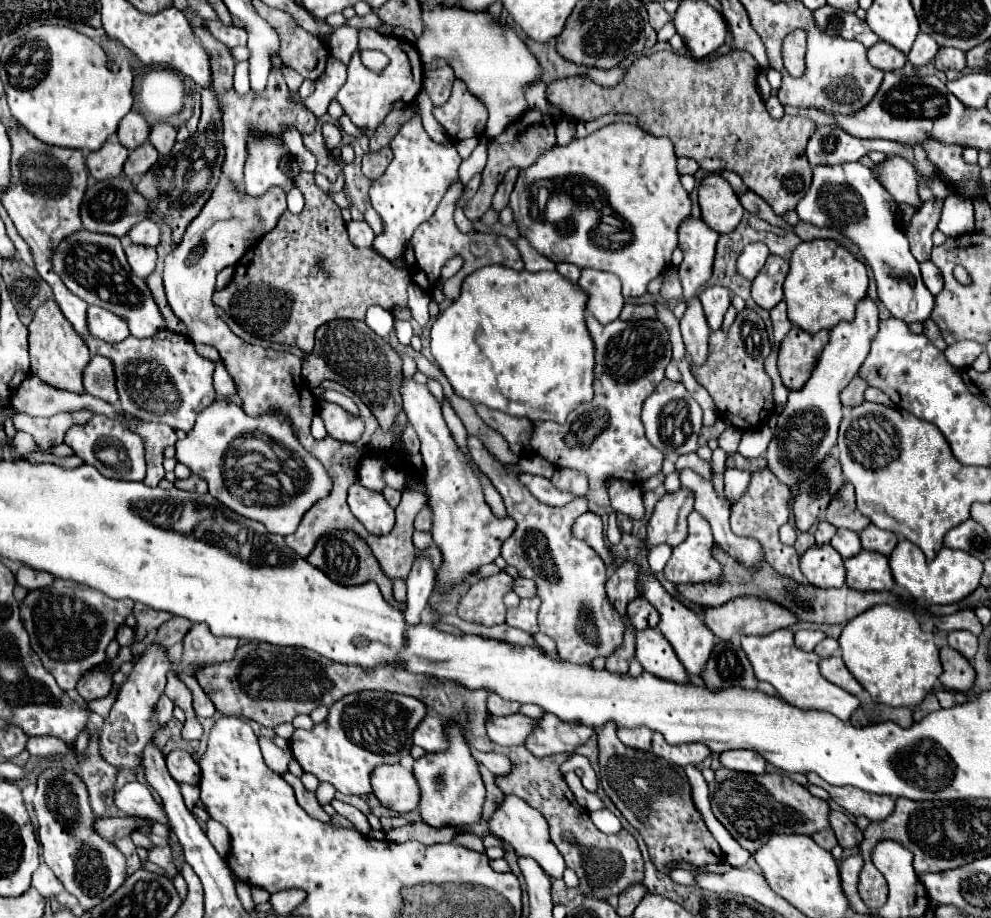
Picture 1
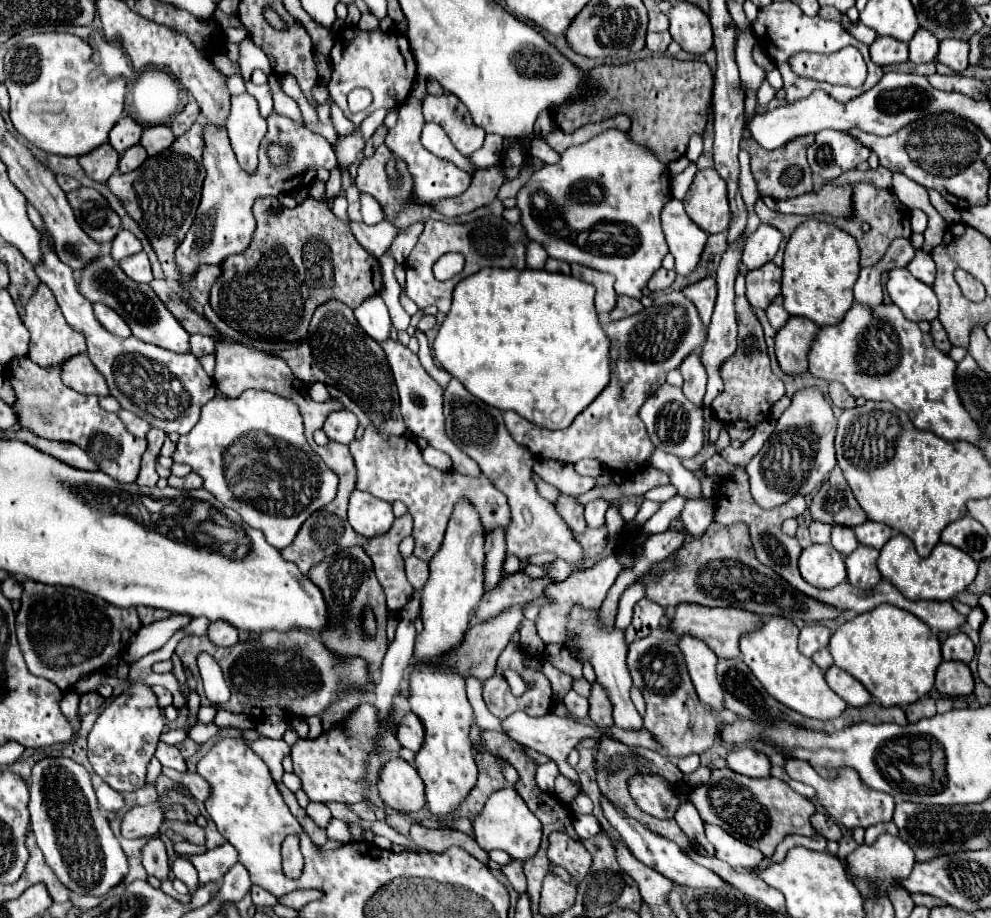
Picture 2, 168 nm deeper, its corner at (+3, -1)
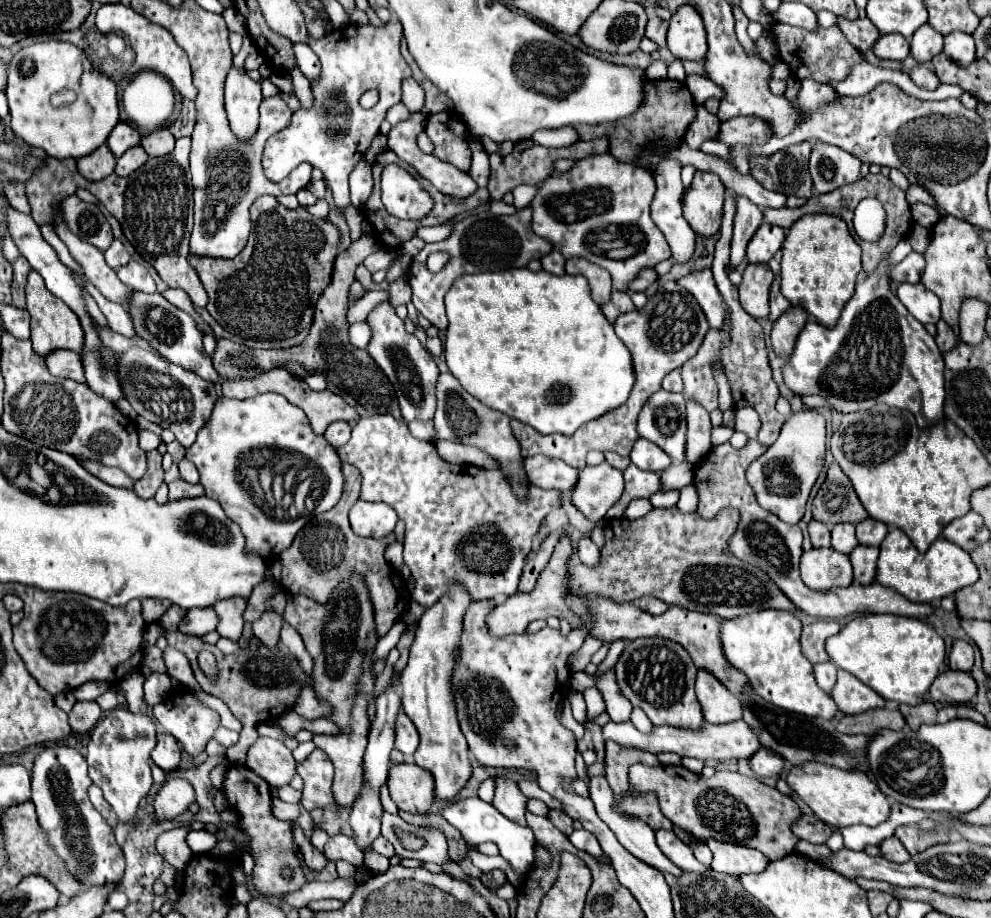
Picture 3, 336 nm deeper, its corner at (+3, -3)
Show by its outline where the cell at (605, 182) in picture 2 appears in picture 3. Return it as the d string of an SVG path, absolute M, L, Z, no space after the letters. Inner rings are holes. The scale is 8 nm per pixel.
M610 153L588 155L578 159L576 165L566 173L552 173L538 187L536 197L532 199L532 231L552 243L564 259L586 259L594 265L600 265L610 271L612 285L618 291L628 291L628 283L632 283L638 273L646 267L656 267L656 263L670 259L670 247L664 239L664 233L650 219L650 203L654 199L656 181L652 173L644 167L620 163Z

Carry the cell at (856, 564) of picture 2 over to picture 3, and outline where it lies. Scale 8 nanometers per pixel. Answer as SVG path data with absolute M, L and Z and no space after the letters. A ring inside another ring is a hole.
M858 545L850 553L850 561L854 567L854 581L860 585L870 585L876 579L876 561L878 561L878 547L864 547Z

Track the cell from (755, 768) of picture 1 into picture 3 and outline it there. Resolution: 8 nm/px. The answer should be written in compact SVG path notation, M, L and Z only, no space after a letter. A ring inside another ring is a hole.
M760 747L750 759L750 769L754 771L756 777L774 777L774 775L780 775L784 763L782 763L782 757L778 753L774 753L772 749L766 749L766 747Z

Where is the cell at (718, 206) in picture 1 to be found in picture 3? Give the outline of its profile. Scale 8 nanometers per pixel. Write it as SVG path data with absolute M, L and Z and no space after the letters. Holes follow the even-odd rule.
M696 171L692 185L684 193L684 217L686 217L686 221L690 223L690 227L694 229L696 235L712 237L712 235L716 235L720 231L724 193L726 193L726 187L720 183L720 179L716 179L716 175Z

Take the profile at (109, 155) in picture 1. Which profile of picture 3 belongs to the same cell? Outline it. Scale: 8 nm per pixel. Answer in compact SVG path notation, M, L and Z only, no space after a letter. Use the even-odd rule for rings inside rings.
M102 145L88 157L78 159L78 173L82 173L82 177L88 181L100 181L112 175L114 167L116 167L116 157L108 149L108 145Z

